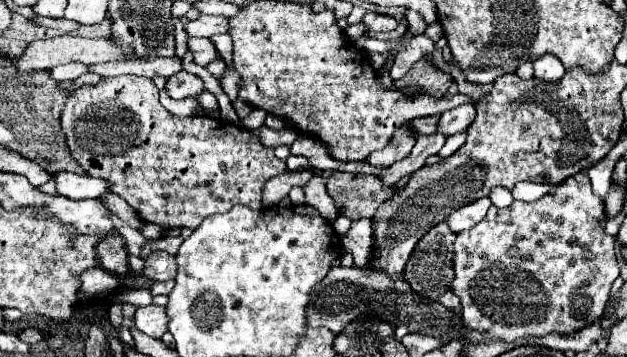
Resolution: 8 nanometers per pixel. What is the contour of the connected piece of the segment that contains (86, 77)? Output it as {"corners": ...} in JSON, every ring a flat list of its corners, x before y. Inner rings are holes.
{"corners":[[86,73,80,76,79,78,75,79,72,85,66,88,64,91,65,93,70,93,84,84,91,84,91,85,97,84,101,79,102,77,97,74]]}

